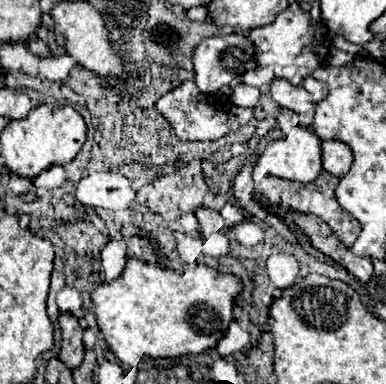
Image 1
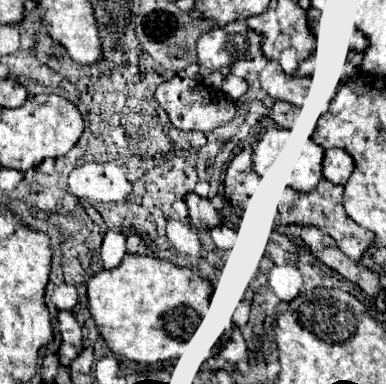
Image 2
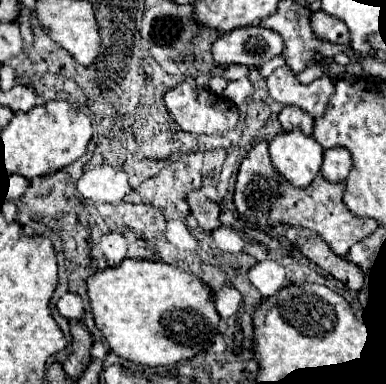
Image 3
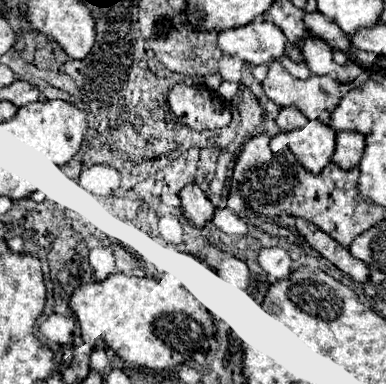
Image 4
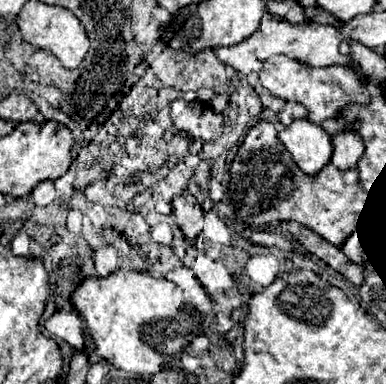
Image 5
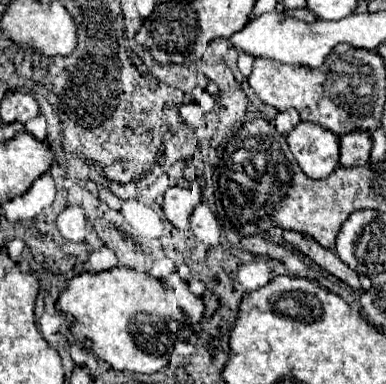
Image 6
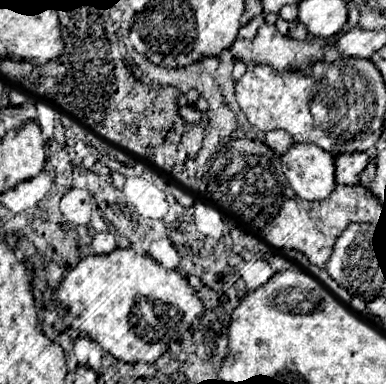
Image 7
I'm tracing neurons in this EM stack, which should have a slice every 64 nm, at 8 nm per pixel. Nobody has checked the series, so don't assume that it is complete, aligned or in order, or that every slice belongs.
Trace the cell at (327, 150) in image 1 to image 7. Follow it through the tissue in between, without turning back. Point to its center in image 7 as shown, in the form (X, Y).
(349, 167)

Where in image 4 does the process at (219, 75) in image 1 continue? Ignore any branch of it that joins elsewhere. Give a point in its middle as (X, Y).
(260, 43)

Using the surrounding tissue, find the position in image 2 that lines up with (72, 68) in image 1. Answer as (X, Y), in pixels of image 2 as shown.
(69, 58)

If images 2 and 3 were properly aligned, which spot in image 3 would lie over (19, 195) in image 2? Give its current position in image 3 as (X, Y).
(28, 198)

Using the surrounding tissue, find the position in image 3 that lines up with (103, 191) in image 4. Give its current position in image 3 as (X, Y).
(104, 193)

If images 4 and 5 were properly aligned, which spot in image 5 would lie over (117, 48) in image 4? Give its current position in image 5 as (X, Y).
(113, 62)

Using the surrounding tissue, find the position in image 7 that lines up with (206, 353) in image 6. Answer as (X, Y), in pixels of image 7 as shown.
(209, 353)

